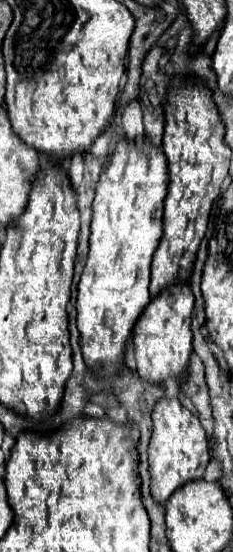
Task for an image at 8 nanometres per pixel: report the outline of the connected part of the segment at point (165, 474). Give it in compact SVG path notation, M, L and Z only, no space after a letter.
M160 399L152 411L152 421L154 429L148 443L150 491L152 499L164 505L178 487L204 477L204 469L210 463L210 453L200 419L190 409L186 409L180 399Z

